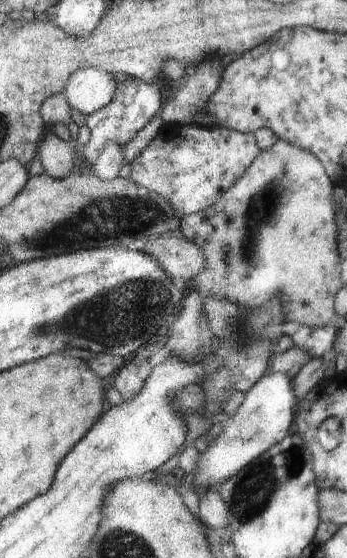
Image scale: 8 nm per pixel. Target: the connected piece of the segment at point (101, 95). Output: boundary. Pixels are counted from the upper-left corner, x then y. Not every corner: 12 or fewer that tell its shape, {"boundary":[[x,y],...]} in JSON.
{"boundary":[[87,67],[65,92],[74,109],[91,115],[113,101],[113,73]]}

